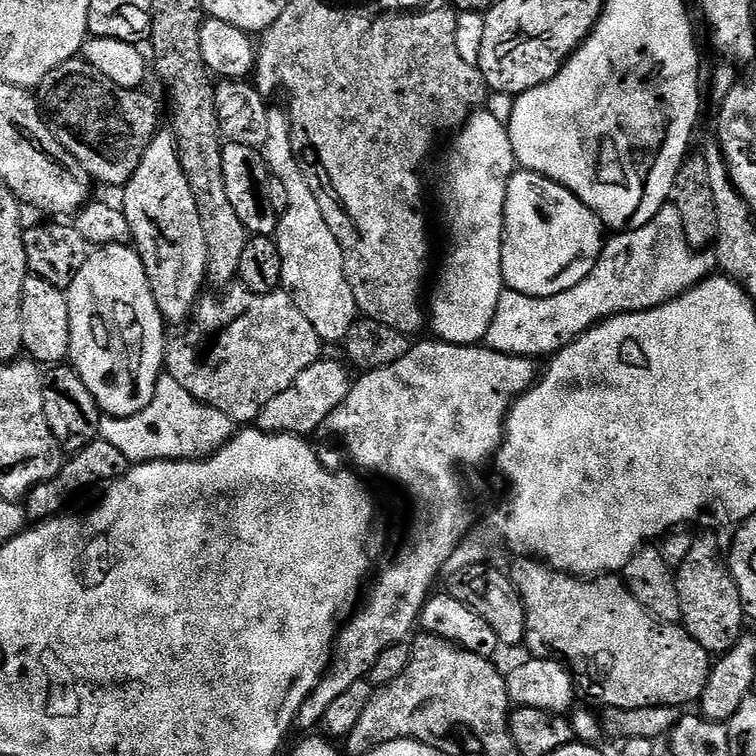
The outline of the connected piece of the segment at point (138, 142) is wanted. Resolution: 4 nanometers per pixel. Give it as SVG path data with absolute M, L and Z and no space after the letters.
M83 58L62 62L38 85L38 103L54 138L87 170L97 185L123 186L138 170L146 146L162 124L162 112L144 90L123 88L98 74Z

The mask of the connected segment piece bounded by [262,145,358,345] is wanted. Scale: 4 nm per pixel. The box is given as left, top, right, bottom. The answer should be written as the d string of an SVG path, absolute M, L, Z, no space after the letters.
M294 146L288 152L262 152L267 171L274 173L286 186L288 205L279 217L274 243L281 260L280 283L283 291L306 314L306 322L325 345L339 345L358 318L354 294L346 282L344 259L334 234L324 225L318 202L308 185L308 179L296 160Z

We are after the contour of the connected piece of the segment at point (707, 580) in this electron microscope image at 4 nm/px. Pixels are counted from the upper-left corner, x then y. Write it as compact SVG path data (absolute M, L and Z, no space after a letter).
M700 536L688 548L684 561L674 572L676 597L680 603L682 628L696 645L705 653L723 654L732 649L740 639L746 617L740 606L735 587L726 575L725 569L718 564L721 552L716 550L716 540L712 536Z

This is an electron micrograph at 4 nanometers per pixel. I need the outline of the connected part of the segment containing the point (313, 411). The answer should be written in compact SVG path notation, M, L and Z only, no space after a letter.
M321 358L306 366L306 370L302 370L302 374L294 378L294 386L282 390L282 394L270 398L270 402L262 406L254 422L255 427L261 432L288 432L292 436L305 438L311 437L311 432L319 433L328 415L338 406L342 406L342 398L346 398L354 383L353 377L348 377L349 369L341 364L336 360Z

